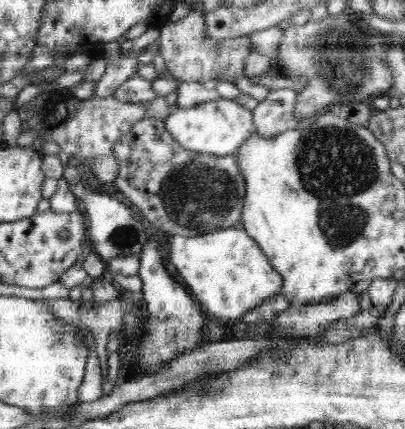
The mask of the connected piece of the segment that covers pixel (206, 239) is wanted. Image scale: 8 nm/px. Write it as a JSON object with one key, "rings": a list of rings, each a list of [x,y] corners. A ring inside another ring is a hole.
{"rings":[[[240,225],[196,237],[170,235],[167,248],[169,262],[185,278],[196,302],[205,313],[223,321],[241,319],[253,307],[265,304],[271,295],[280,293],[282,276],[271,266],[257,241]]]}

